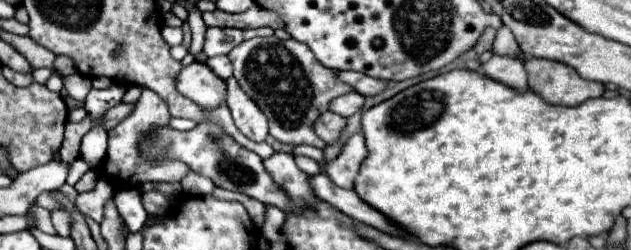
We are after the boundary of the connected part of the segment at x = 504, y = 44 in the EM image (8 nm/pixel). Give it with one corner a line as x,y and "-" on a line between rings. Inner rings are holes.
502,27
498,29
496,37
494,37
494,43
492,43
492,53
494,55
512,55
512,57
520,57
520,59
530,59
530,55
524,55
518,47
518,43
514,41
514,35
512,31
508,31
508,27

